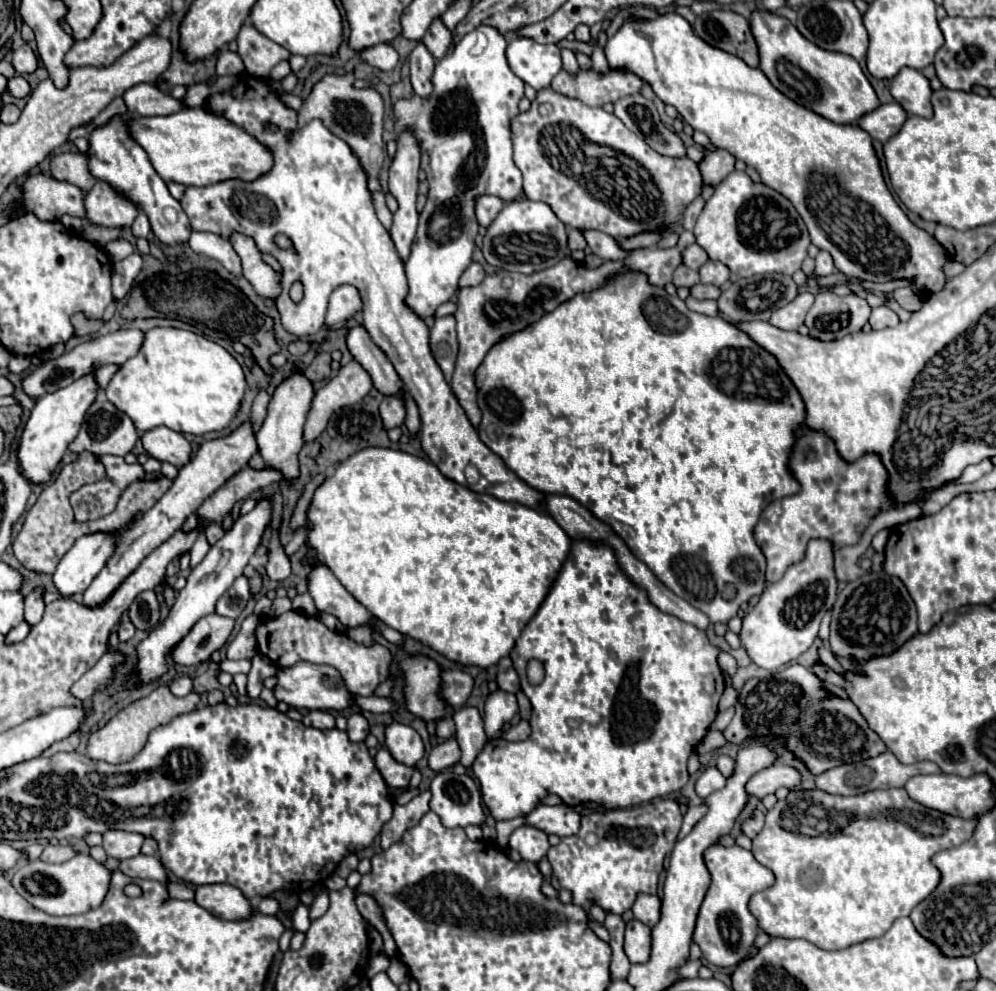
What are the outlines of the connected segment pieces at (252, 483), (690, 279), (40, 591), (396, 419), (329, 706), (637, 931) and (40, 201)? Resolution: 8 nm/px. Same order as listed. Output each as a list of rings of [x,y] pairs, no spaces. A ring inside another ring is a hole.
[[[247,464],[243,470],[231,476],[213,496],[209,496],[199,506],[197,518],[199,518],[201,528],[207,528],[211,522],[221,526],[239,500],[245,500],[255,490],[263,490],[271,484],[277,484],[281,478],[283,474],[277,468],[271,468],[271,466],[251,468]]]
[[[681,264],[681,266],[677,266],[677,270],[673,272],[673,284],[675,284],[677,288],[679,288],[679,286],[691,288],[691,286],[699,284],[699,272],[687,268],[685,264]]]
[[[37,586],[35,590],[31,590],[25,598],[25,620],[29,624],[37,624],[43,616],[43,608],[45,608],[45,588],[43,586]]]
[[[385,396],[381,402],[381,420],[383,420],[383,428],[391,430],[391,428],[399,428],[403,426],[405,420],[405,406],[401,402],[399,396]]]
[[[297,662],[291,668],[277,672],[277,686],[275,686],[275,698],[293,706],[293,708],[305,708],[305,710],[347,710],[355,706],[353,692],[345,686],[341,674],[337,668],[327,664],[311,664],[311,662]]]
[[[629,920],[625,926],[625,954],[631,962],[645,962],[649,958],[651,928],[639,920]]]
[[[43,174],[29,176],[23,186],[23,212],[31,210],[41,220],[59,220],[63,214],[71,214],[77,218],[85,218],[85,192],[69,182],[57,182],[55,178],[47,178]]]

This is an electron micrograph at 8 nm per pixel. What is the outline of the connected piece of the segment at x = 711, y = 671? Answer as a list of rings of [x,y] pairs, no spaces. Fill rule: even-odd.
[[[585,538],[573,540],[571,554],[567,556],[563,568],[559,570],[549,594],[545,596],[537,614],[523,628],[523,632],[519,634],[519,638],[511,650],[511,660],[513,660],[513,666],[519,674],[521,690],[525,692],[525,696],[531,700],[531,706],[533,706],[533,716],[529,720],[533,734],[525,742],[509,742],[505,738],[493,738],[485,744],[485,748],[481,750],[477,760],[473,762],[473,772],[481,784],[483,802],[491,810],[491,816],[495,820],[507,820],[507,818],[515,818],[521,814],[529,814],[537,806],[539,798],[543,798],[547,794],[557,794],[565,804],[571,804],[571,806],[577,806],[583,802],[597,802],[603,808],[613,810],[613,808],[637,806],[637,804],[651,802],[655,798],[663,798],[663,796],[669,796],[673,792],[679,792],[689,782],[687,760],[689,760],[691,752],[697,748],[697,744],[703,740],[703,736],[707,734],[709,726],[713,724],[713,720],[717,716],[719,698],[725,690],[725,678],[723,678],[723,672],[717,664],[719,652],[721,652],[719,646],[711,644],[705,630],[699,630],[693,624],[681,622],[679,618],[673,618],[671,614],[663,614],[655,604],[651,604],[647,592],[643,588],[639,588],[621,570],[619,560],[615,556],[615,550],[609,544],[591,542]],[[533,658],[539,660],[545,668],[545,678],[537,686],[529,684],[529,680],[527,680],[527,662]]]

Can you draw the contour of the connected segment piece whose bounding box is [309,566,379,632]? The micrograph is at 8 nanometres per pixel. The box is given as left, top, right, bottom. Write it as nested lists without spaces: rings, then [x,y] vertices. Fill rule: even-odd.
[[[315,566],[309,572],[309,594],[315,600],[315,606],[319,612],[329,612],[339,618],[345,632],[357,626],[367,626],[373,632],[379,632],[371,624],[369,610],[359,604],[345,588],[343,584],[333,576],[333,572],[325,566]]]

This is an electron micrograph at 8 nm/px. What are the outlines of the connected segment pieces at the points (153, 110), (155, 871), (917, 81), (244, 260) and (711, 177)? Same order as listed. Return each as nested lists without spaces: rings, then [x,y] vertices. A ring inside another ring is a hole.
[[[147,82],[129,88],[123,94],[123,100],[127,104],[127,110],[133,116],[165,116],[165,114],[175,114],[187,108],[183,100],[177,100],[171,94]]]
[[[139,854],[135,858],[127,858],[119,862],[119,870],[131,878],[143,878],[143,880],[157,880],[167,884],[167,874],[159,858]]]
[[[901,68],[891,80],[891,96],[903,106],[907,114],[917,114],[923,118],[933,116],[931,108],[931,86],[929,80],[915,68]]]
[[[235,232],[229,236],[229,242],[241,258],[243,276],[253,284],[253,288],[261,296],[277,300],[281,296],[281,278],[283,276],[281,276],[281,272],[273,270],[269,264],[263,262],[263,254],[257,248],[257,244],[253,242],[253,238]]]
[[[705,148],[703,158],[701,162],[697,162],[697,166],[703,178],[703,186],[717,186],[727,178],[727,174],[735,170],[735,156],[729,150],[717,148],[715,152],[711,152]]]

